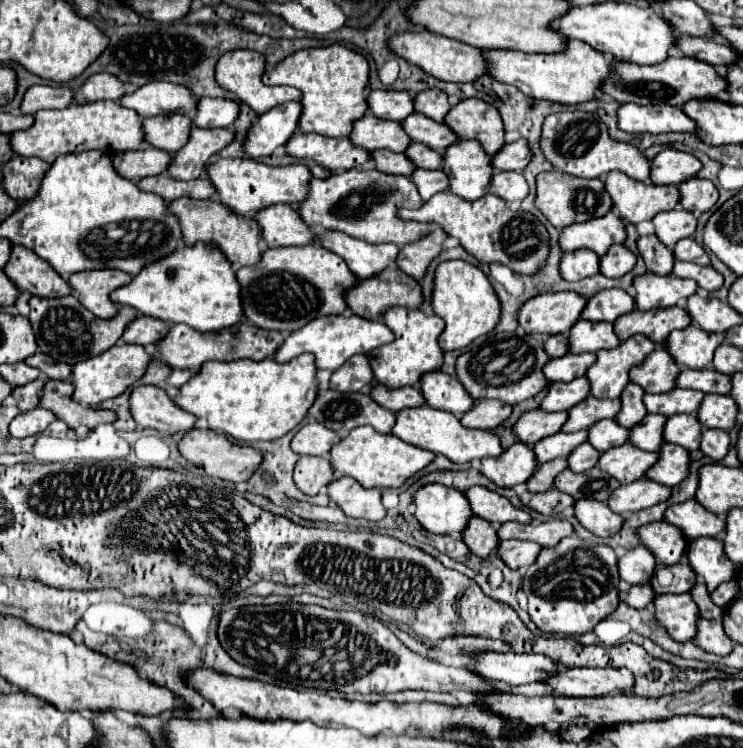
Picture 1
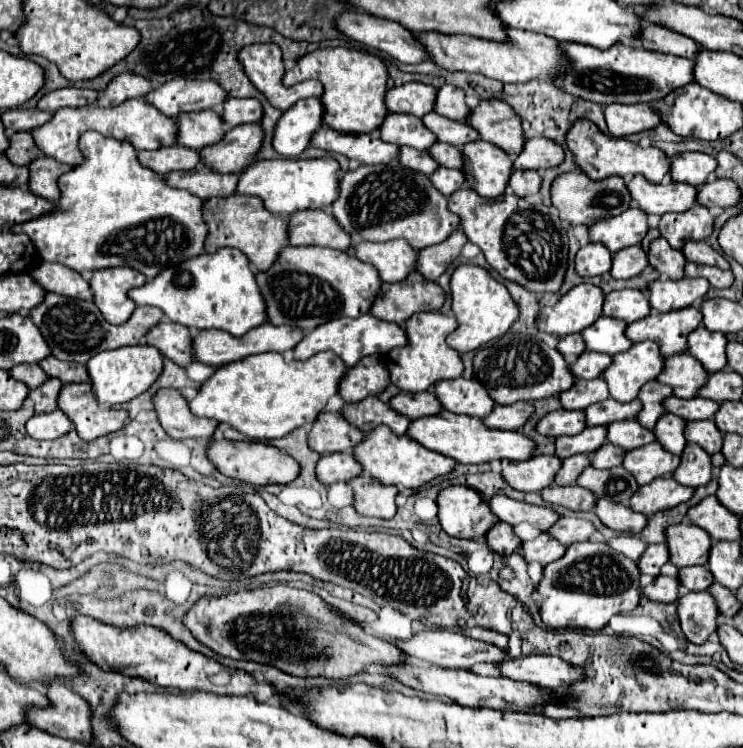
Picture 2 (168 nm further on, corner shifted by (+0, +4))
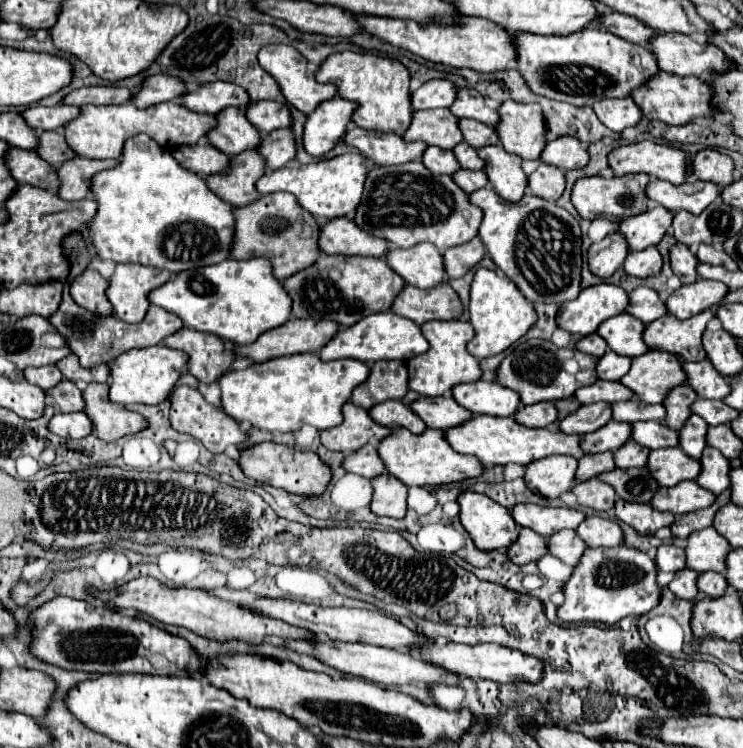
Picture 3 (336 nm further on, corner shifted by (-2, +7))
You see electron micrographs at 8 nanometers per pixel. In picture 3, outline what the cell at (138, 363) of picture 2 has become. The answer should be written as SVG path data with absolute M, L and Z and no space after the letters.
M163 344L151 348L133 348L125 354L119 354L115 360L109 362L111 368L111 386L109 386L109 400L115 404L159 404L169 398L173 384L185 372L187 358L179 350L171 350Z

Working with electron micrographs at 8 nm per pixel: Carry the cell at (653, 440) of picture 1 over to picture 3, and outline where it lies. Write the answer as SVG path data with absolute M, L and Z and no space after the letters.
M691 414L685 420L683 428L679 430L679 448L691 458L699 458L705 448L705 432L707 432L707 422Z

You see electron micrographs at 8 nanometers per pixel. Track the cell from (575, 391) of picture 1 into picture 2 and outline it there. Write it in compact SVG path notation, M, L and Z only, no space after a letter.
M597 377L591 381L577 379L573 389L563 391L559 397L565 409L587 409L593 403L605 401L609 397L609 389L603 377Z

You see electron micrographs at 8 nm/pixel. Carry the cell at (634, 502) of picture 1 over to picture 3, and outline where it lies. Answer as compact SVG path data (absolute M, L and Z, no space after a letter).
M687 480L671 488L659 488L651 498L651 506L655 510L663 510L663 512L681 516L687 512L707 508L709 504L713 504L713 500L715 500L715 494L701 488L695 480Z

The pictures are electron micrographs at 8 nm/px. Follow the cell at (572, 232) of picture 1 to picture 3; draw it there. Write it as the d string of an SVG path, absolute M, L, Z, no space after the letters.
M651 202L645 212L617 222L617 232L627 240L631 250L643 250L647 246L655 246L663 238L671 226L671 218L673 212Z

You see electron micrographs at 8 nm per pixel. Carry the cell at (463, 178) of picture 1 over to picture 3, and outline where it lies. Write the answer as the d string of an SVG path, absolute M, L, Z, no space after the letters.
M501 144L483 146L477 154L485 162L487 180L497 196L507 202L519 202L527 186L527 176L521 170L521 158L517 154L509 154Z

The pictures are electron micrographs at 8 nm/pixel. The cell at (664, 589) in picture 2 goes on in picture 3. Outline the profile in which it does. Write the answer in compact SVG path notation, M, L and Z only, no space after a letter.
M683 568L683 570L677 570L677 574L673 576L673 580L667 584L667 588L677 596L677 598L683 598L683 600L695 600L699 590L695 586L695 570L689 570L689 568Z

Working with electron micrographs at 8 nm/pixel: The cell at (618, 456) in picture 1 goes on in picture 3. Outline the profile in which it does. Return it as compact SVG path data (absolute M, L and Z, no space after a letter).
M657 448L649 452L647 470L659 482L659 486L675 486L681 480L693 480L701 466L695 458L689 458L681 448Z

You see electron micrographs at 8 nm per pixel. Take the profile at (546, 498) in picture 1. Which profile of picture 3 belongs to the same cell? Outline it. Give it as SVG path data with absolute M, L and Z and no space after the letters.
M597 478L577 482L571 492L577 496L577 502L581 506L589 506L597 512L605 512L615 504L615 490Z

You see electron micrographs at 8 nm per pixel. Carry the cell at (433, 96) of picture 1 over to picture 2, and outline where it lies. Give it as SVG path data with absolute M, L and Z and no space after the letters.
M443 85L439 89L435 111L453 121L467 121L467 117L471 113L471 109L465 103L463 89L453 87L453 85Z

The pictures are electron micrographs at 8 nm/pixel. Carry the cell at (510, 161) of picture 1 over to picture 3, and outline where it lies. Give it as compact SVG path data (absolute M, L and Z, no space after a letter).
M561 136L553 142L547 142L541 152L541 162L557 166L561 170L583 168L587 160L589 160L589 154L575 136Z

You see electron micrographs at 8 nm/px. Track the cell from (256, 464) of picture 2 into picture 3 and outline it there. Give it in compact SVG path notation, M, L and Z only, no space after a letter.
M263 442L263 444L249 446L249 448L241 448L237 464L243 470L243 474L253 478L255 482L283 488L293 494L319 496L325 490L327 482L331 480L331 472L327 470L325 464L321 464L317 454L301 452L301 450L295 450L283 444L273 444L273 442Z

